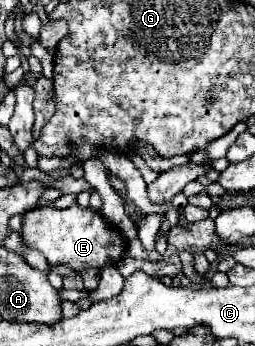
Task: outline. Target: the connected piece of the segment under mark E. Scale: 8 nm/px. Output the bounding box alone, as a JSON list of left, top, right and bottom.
[23,206,129,272]

